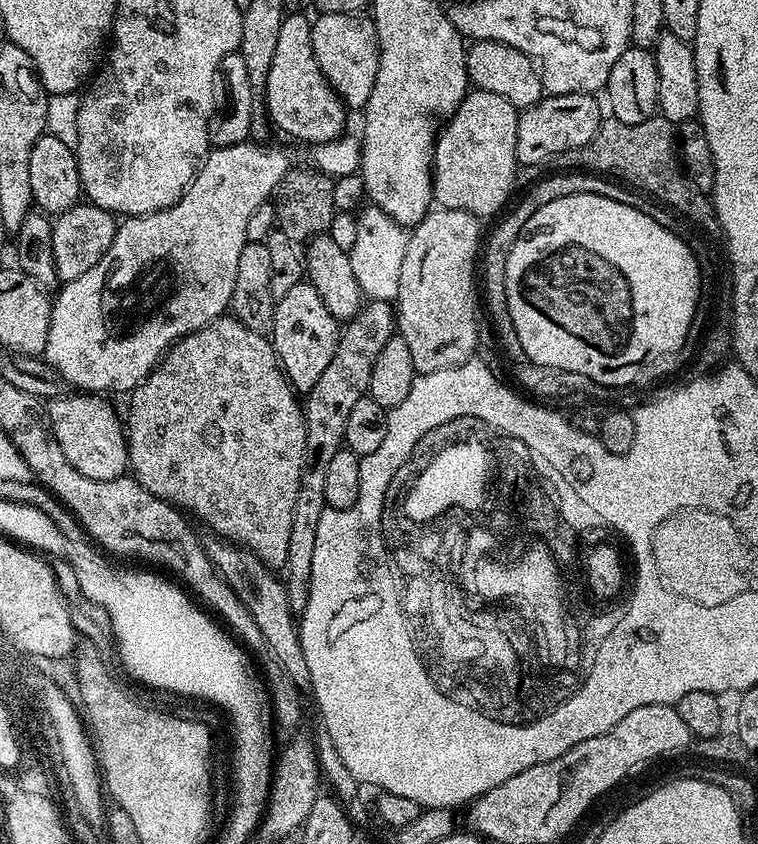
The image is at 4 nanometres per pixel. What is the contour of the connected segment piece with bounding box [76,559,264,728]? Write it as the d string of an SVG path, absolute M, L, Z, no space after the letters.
M95 559L90 561L90 570L76 572L82 594L110 614L122 664L141 685L152 690L162 688L165 693L181 697L199 698L213 705L224 700L224 704L236 712L236 720L240 720L240 724L248 724L248 728L256 728L256 720L264 720L264 708L260 708L260 693L264 688L249 653L207 611L199 612L183 587L152 572L115 572L112 568L103 568Z

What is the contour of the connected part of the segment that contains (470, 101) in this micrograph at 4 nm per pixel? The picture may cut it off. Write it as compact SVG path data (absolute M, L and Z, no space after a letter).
M477 88L469 91L456 113L445 124L448 125L445 128L443 125L439 129L436 147L432 153L433 201L441 208L466 210L477 218L492 215L495 217L509 203L508 195L512 192L512 183L515 182L518 171L516 162L518 109L510 106L510 102L502 98L502 94L490 94L486 90Z

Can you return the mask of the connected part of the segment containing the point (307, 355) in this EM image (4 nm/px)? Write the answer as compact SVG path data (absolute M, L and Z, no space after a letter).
M307 282L293 286L286 298L276 301L274 322L270 339L272 348L280 359L280 367L284 375L297 393L306 394L322 378L326 366L330 366L330 358L334 358L334 350L340 341L341 325L326 310L326 302L318 298L318 290Z

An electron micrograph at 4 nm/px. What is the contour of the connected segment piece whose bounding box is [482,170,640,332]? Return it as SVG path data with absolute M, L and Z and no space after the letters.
M571 170L572 172L560 172L557 176L548 176L545 180L540 180L516 205L511 205L512 212L505 211L503 215L495 221L496 225L492 228L492 233L487 233L486 239L482 244L482 300L488 303L488 312L492 315L492 325L494 332L504 332L504 310L508 307L506 302L506 286L504 285L504 275L506 274L506 258L510 258L510 250L522 230L522 226L546 202L554 202L558 198L566 198L570 194L584 194L585 191L609 191L609 195L616 196L618 201L632 200L632 204L640 204L636 196L624 196L620 188L610 187L610 179L600 174L589 174L584 170Z

